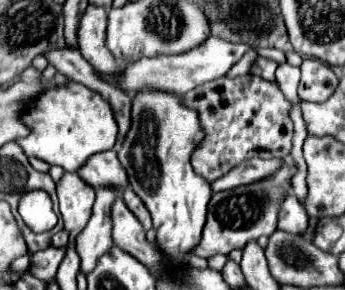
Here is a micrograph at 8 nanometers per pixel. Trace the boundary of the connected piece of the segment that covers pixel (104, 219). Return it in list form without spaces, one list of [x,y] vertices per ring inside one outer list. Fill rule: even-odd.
[[[99,186],[97,188],[97,200],[93,204],[93,216],[79,234],[77,252],[81,256],[81,270],[91,272],[95,268],[95,260],[101,256],[101,252],[107,252],[113,244],[111,236],[111,206],[119,198],[119,190],[113,186]]]

